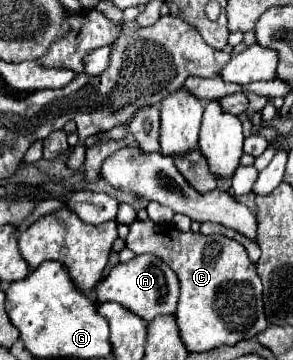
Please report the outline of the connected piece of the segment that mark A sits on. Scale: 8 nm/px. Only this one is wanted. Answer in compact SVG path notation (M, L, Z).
M138 255L128 263L118 263L102 281L96 285L96 303L116 301L128 311L150 323L158 315L174 315L180 295L176 273L154 255Z

